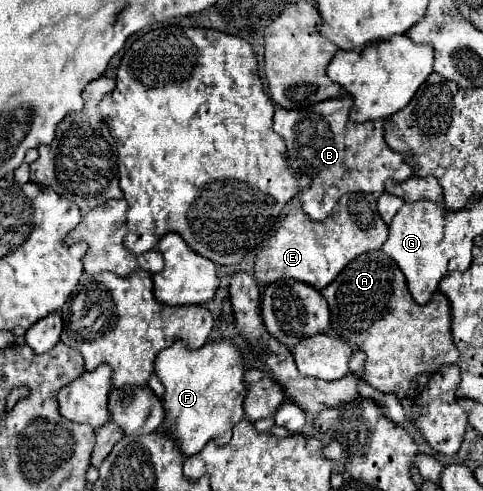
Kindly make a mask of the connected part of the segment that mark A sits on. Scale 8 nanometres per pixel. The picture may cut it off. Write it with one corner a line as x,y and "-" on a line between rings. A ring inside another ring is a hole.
369,251
365,255
359,255
321,293
329,301
333,329
345,341
357,345
361,351
367,353
363,377
371,387
375,387
381,393
393,393
399,399
403,397
413,399
425,389
427,381
431,379
429,377
431,373
435,373
441,365
459,361
459,349
455,347
453,337
451,337
449,299
441,291
437,291
427,305
417,305
413,297
409,295
409,287
407,287
407,281
401,269
397,267
397,263
391,257
385,257
383,251

